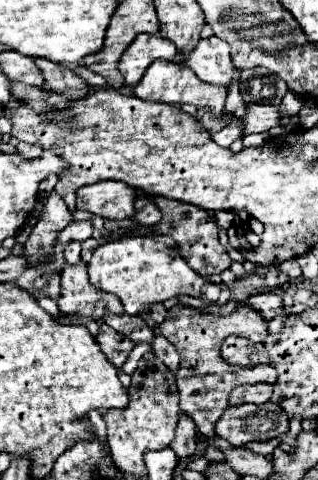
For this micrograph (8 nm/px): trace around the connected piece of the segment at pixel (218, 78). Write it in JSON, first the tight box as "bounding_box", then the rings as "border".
{"bounding_box":[185,35,235,89],"border":[[[215,35],[209,39],[201,39],[195,51],[187,55],[185,63],[205,83],[223,85],[225,89],[229,89],[233,83],[235,65],[229,53],[229,43],[223,43]]]}

